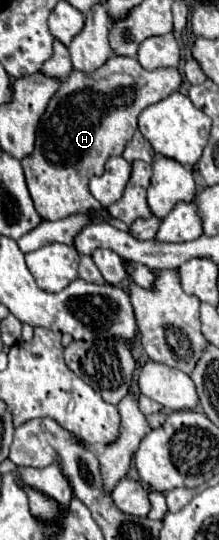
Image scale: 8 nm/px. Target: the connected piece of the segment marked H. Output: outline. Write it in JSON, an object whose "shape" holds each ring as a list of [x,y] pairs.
{"shape":[[[111,56],[101,68],[91,74],[83,74],[73,70],[67,80],[61,82],[55,96],[49,100],[49,106],[37,128],[35,152],[29,158],[23,158],[23,172],[27,180],[27,188],[35,202],[37,212],[43,220],[61,220],[65,216],[73,216],[77,212],[87,212],[99,208],[99,202],[91,196],[87,184],[89,178],[103,172],[103,166],[109,156],[119,156],[125,144],[131,140],[137,130],[137,116],[143,108],[167,98],[183,84],[183,76],[177,68],[157,68],[145,70],[137,58]]]}

